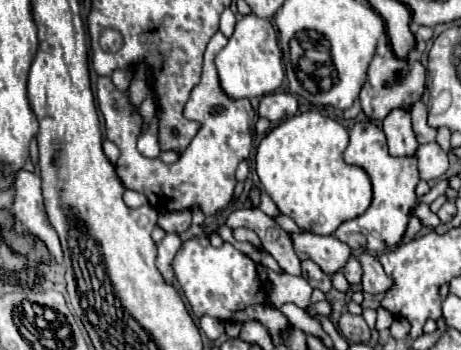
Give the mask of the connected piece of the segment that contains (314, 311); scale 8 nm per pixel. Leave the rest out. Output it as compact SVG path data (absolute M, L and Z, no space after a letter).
M324 300L324 302L312 302L306 312L308 312L310 316L314 316L314 318L316 318L316 316L326 316L326 318L328 318L328 316L332 314L332 304L326 302L326 300Z

